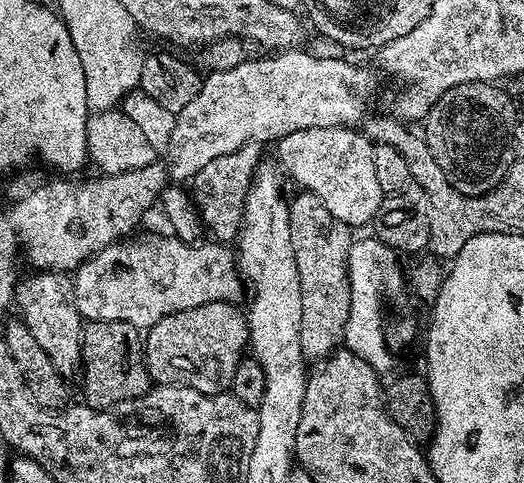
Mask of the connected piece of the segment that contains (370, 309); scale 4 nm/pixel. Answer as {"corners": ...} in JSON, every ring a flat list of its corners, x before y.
{"corners":[[376,237,354,240,347,260,347,270,350,271,350,309,343,345,379,373,385,373,393,365,394,354,385,339,385,318,379,303,383,297,399,294,403,289,403,281,405,285,405,275,402,275,397,260,395,250]]}

